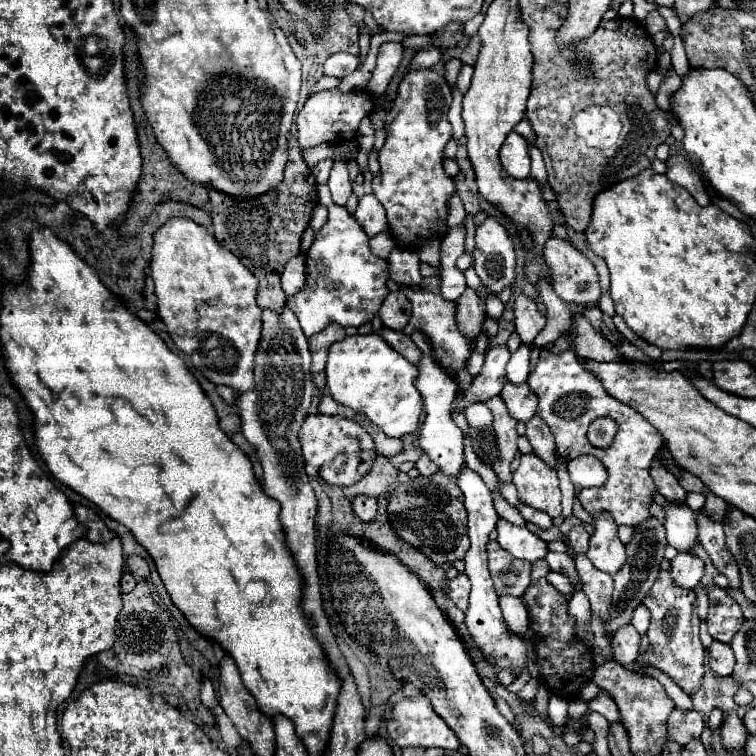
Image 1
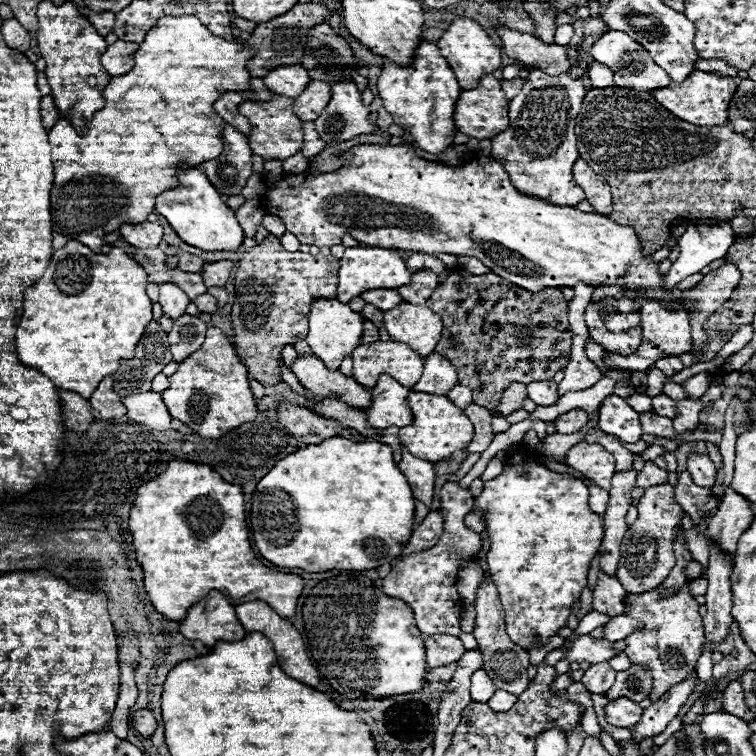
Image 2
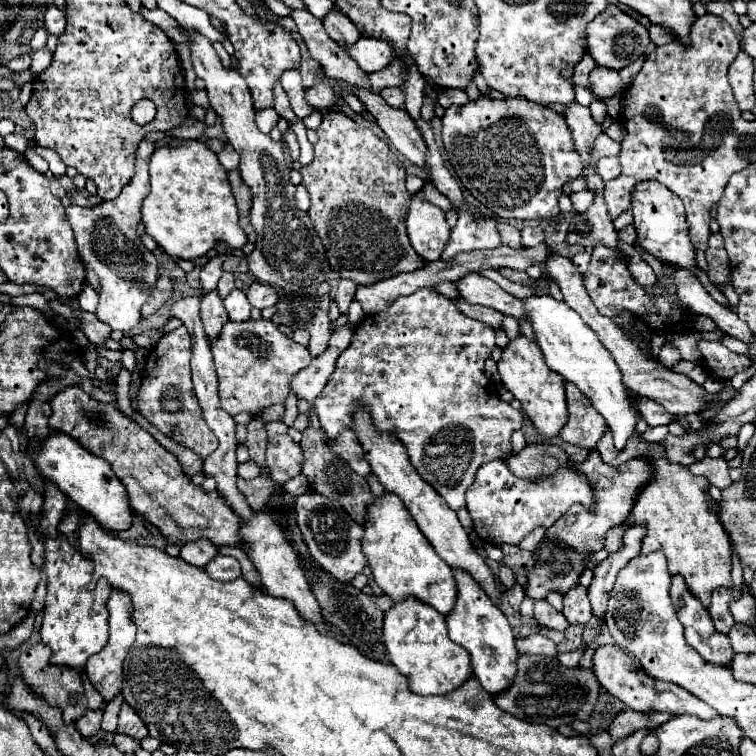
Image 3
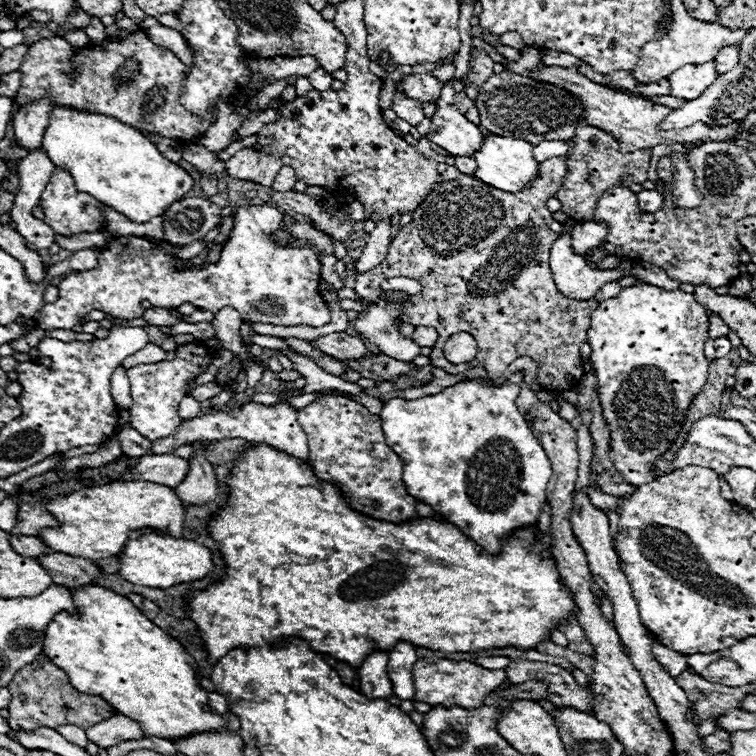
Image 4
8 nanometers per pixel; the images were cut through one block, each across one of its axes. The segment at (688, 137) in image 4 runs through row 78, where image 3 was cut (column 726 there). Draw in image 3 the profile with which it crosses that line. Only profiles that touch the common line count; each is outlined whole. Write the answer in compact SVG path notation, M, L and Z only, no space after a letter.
M606 430L602 440L598 442L598 452L602 460L610 466L620 466L636 456L646 456L654 464L654 480L648 482L632 508L630 520L632 524L644 524L646 536L642 542L642 554L662 550L668 560L670 576L680 574L690 590L704 608L710 606L710 596L716 588L732 588L732 562L730 562L730 546L728 534L718 522L718 504L708 494L708 480L702 476L694 476L686 466L670 464L666 460L660 444L648 444L634 434L624 450L616 450L612 444L612 436Z

